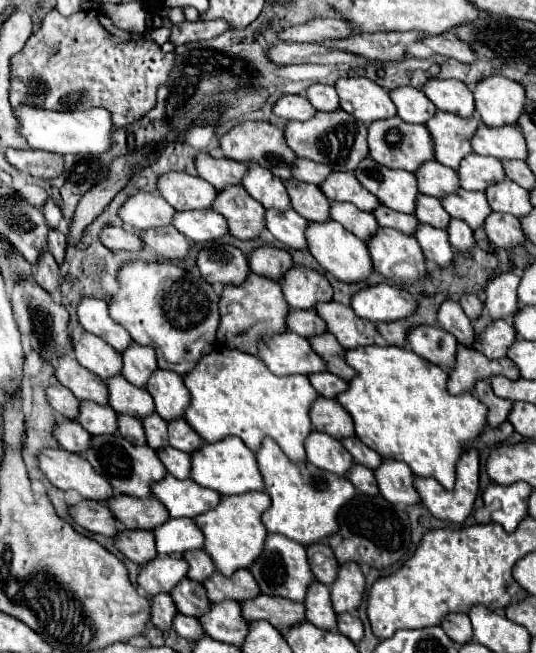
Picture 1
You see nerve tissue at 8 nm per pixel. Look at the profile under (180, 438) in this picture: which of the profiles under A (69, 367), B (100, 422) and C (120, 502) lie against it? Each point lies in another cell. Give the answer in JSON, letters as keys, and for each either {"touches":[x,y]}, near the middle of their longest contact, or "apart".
{"A":"apart","B":"apart","C":"apart"}

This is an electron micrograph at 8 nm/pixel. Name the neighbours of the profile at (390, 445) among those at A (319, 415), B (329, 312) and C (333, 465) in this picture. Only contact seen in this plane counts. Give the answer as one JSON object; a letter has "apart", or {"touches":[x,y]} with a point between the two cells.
{"A":{"touches":[348,414]},"B":{"touches":[360,346]},"C":"apart"}

